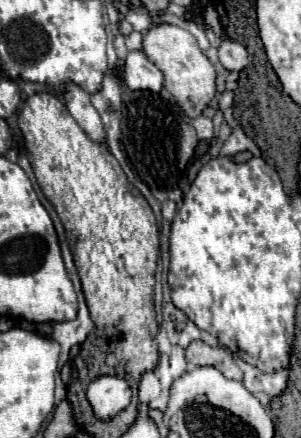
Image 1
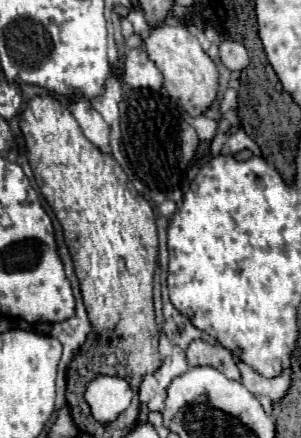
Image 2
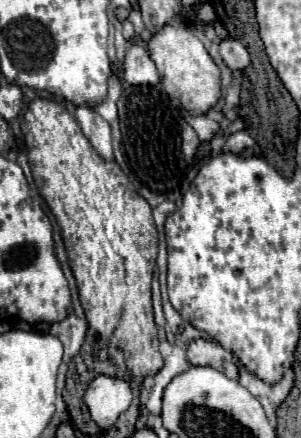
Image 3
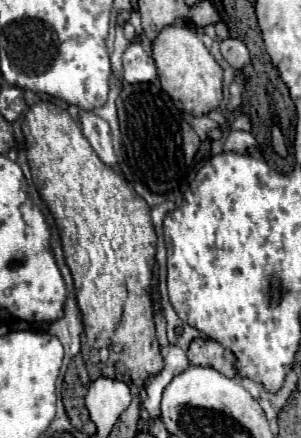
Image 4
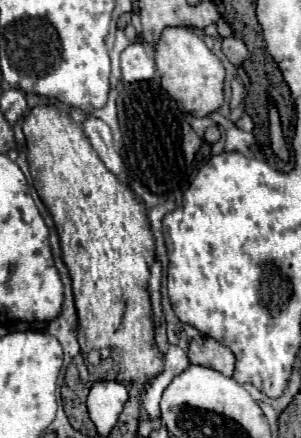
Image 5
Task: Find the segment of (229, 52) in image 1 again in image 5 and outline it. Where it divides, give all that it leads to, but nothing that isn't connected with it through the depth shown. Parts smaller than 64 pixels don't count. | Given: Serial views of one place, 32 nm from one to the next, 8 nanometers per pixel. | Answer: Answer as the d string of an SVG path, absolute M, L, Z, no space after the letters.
M232 36L222 40L222 52L234 66L242 66L242 62L248 58L246 44L240 38L232 38Z

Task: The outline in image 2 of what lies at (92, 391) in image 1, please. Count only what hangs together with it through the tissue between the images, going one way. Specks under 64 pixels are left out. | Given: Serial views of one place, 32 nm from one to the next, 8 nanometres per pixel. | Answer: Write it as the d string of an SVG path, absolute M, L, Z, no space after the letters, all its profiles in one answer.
M100 376L92 380L86 390L86 402L98 422L112 422L132 400L132 390L126 380L114 376Z

